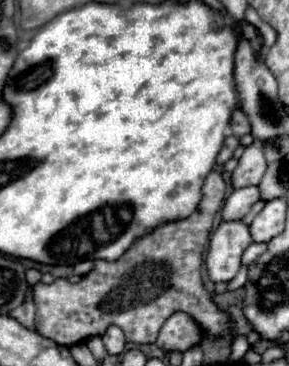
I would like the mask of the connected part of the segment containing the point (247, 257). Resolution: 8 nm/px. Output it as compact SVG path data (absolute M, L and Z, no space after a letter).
M251 244L245 252L243 252L243 264L245 266L249 266L249 264L253 264L263 252L267 250L267 246L265 244Z

